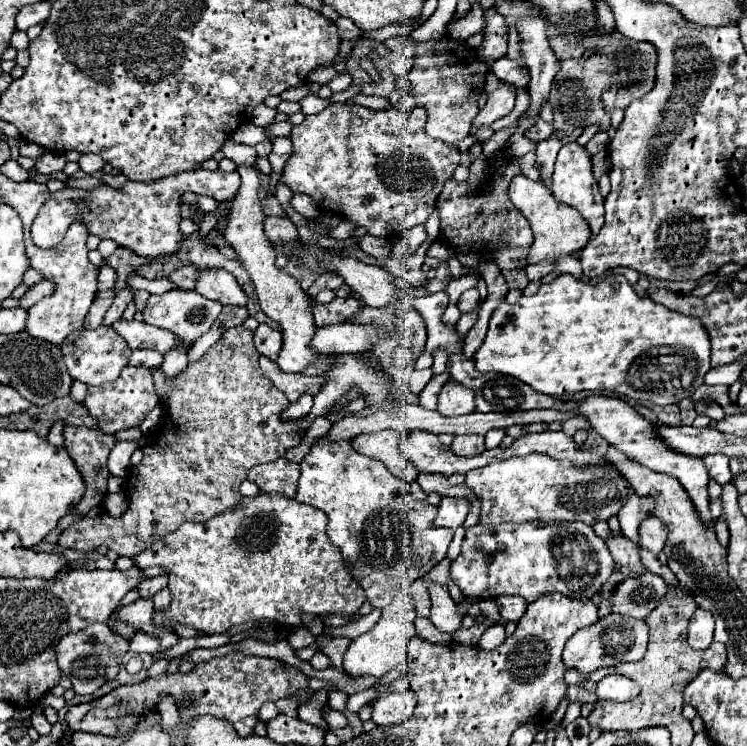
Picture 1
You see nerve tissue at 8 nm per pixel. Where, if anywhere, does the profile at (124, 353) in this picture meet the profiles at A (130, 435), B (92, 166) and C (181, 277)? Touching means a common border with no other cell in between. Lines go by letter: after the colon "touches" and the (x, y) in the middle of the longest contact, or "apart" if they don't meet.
A: apart
B: apart
C: apart

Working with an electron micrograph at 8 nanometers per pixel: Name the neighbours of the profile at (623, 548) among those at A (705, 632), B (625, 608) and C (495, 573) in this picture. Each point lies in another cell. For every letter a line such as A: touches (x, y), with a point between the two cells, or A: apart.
A: apart
B: touches (617, 585)
C: touches (615, 563)

